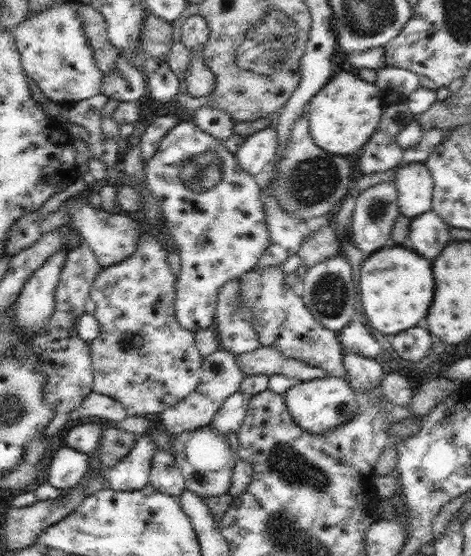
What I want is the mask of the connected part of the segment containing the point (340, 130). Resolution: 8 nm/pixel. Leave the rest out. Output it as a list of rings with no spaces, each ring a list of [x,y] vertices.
[[[344,71],[333,74],[307,105],[310,135],[314,137],[316,145],[330,153],[356,153],[380,127],[384,106],[383,93],[375,83],[364,81],[354,74],[348,75]]]

